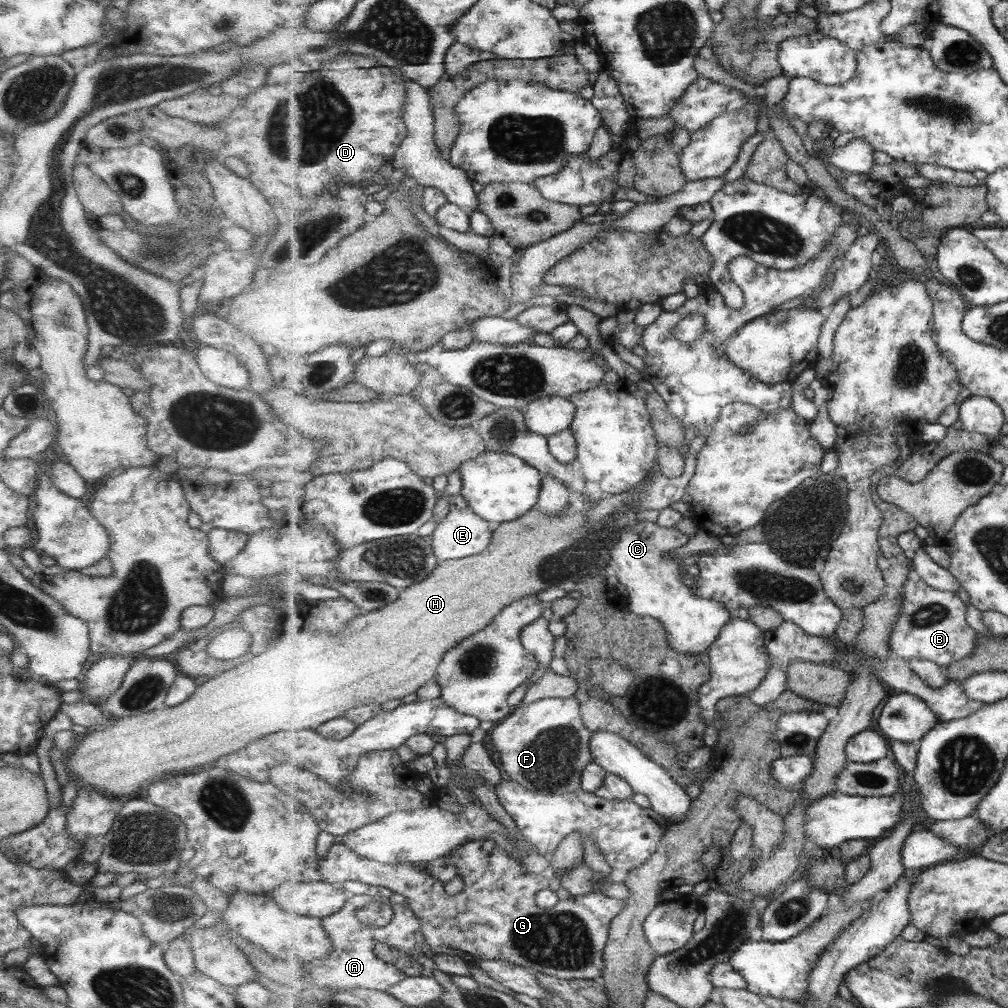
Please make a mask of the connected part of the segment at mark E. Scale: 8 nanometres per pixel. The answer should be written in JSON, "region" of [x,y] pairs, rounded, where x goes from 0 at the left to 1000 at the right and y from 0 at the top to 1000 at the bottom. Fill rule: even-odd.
{"region":[[[458,490],[447,492],[445,508],[440,515],[436,516],[434,523],[428,530],[431,534],[429,538],[431,549],[438,557],[455,556],[456,554],[476,551],[488,539],[491,522],[489,518],[475,512],[465,502],[464,496],[461,496]]]}

